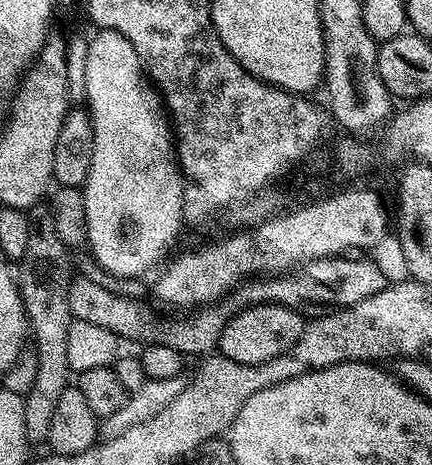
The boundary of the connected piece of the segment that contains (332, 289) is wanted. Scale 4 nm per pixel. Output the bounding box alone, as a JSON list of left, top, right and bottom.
[67,257,387,355]

